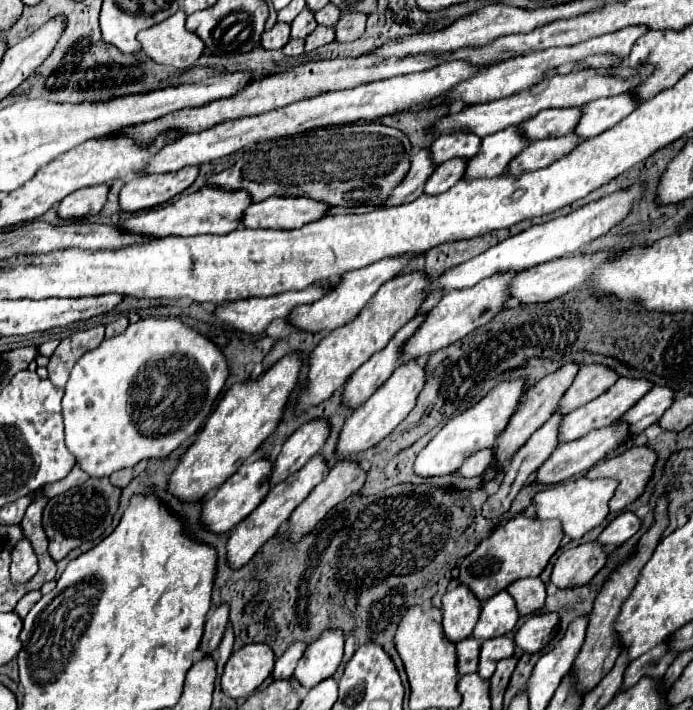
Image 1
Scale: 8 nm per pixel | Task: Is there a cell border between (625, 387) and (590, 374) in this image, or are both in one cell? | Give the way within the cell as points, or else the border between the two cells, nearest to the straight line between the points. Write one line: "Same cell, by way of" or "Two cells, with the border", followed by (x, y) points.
Two cells, with the border (565, 415), (595, 400), (621, 378)

